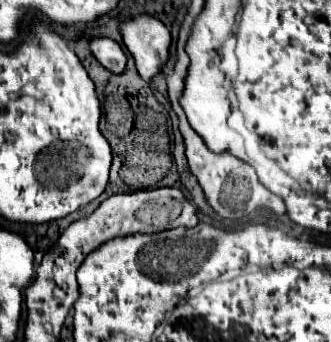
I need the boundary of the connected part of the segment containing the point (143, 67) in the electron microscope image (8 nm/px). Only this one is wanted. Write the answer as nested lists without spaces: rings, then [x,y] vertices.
[[[136,15],[120,27],[124,45],[136,61],[136,69],[144,81],[150,81],[168,63],[170,31],[152,15]]]

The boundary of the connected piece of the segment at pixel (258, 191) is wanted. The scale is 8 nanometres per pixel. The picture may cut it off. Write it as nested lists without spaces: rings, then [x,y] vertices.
[[[180,109],[176,115],[178,115],[178,129],[182,133],[184,147],[186,147],[184,153],[186,153],[186,159],[188,159],[188,169],[198,179],[198,183],[200,183],[204,195],[206,195],[206,201],[214,209],[216,215],[220,215],[224,219],[238,221],[238,219],[254,215],[256,211],[270,211],[274,215],[282,215],[286,211],[284,201],[280,197],[272,195],[266,187],[262,187],[258,183],[258,177],[248,163],[244,163],[244,161],[240,161],[240,159],[236,159],[228,153],[216,155],[216,153],[208,151],[204,141],[188,125],[184,111]]]

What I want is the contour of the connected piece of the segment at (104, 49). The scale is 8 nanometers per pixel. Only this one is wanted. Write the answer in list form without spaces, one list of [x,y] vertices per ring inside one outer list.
[[[92,37],[90,39],[90,53],[96,61],[112,73],[122,73],[126,67],[126,55],[114,39],[108,37]]]

